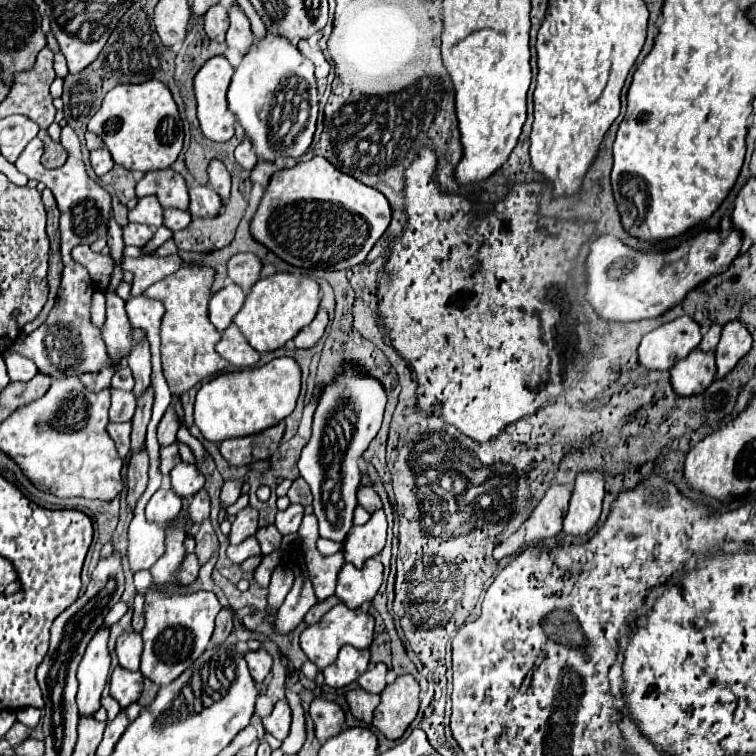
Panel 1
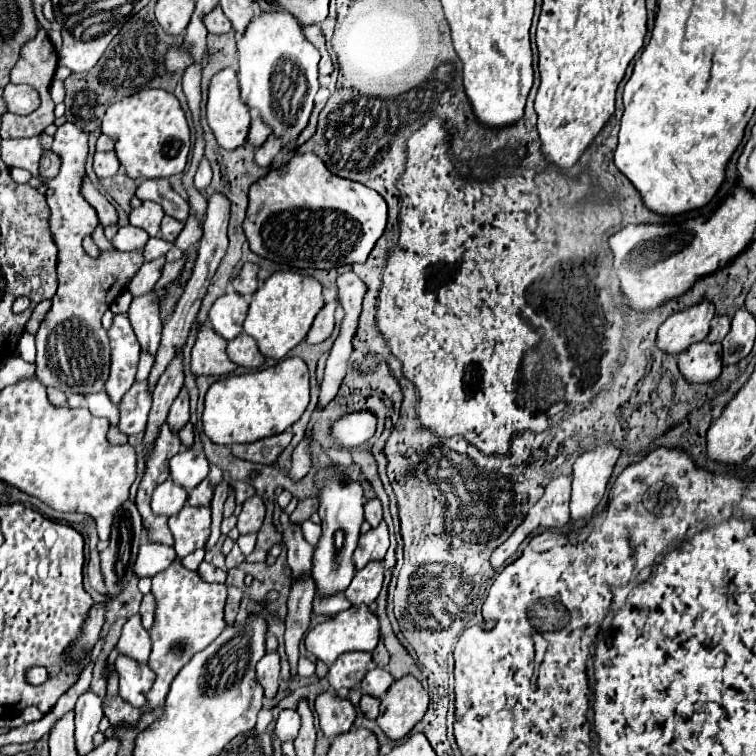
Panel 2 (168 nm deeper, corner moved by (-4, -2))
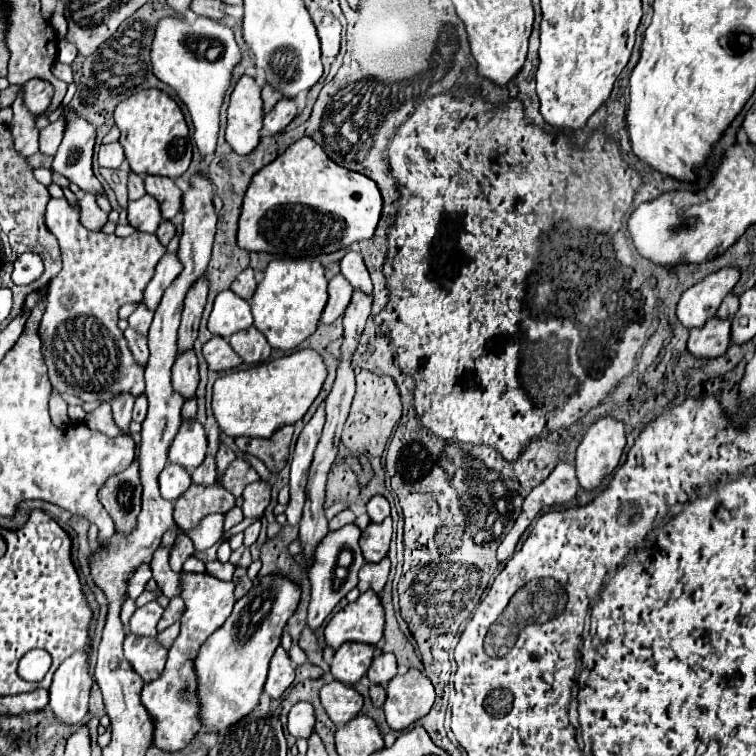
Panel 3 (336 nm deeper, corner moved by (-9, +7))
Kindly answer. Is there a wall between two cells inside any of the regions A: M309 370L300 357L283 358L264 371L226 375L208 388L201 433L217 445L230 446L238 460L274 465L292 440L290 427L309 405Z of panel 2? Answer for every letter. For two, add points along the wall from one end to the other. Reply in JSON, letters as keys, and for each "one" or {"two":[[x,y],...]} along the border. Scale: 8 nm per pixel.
{"A":{"two":[[289,429],[259,438],[253,442],[235,443],[230,446]]}}

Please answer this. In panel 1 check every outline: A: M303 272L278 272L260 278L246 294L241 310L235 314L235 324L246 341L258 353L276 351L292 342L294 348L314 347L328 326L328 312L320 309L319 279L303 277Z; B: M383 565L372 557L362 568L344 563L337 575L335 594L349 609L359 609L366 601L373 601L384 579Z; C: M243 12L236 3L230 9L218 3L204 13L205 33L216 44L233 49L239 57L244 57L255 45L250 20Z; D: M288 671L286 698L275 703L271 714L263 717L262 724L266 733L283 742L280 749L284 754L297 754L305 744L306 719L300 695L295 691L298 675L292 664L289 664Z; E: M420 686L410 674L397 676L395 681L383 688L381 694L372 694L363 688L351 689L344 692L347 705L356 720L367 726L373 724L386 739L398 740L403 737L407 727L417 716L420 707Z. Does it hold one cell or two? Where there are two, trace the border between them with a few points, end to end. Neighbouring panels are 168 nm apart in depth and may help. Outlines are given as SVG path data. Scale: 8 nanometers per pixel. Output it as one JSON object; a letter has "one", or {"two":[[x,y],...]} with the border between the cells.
{"A":{"two":[[320,309],[306,325],[290,340]]},"B":"one","C":{"two":[[228,9],[229,25],[224,33],[225,43]]},"D":{"two":[[286,698],[291,710],[291,721],[289,732],[283,741]]},"E":{"two":[[380,694],[378,705],[374,709],[371,718],[372,723]]}}

